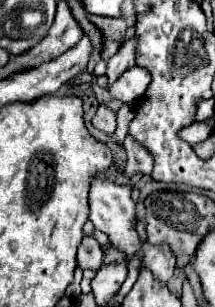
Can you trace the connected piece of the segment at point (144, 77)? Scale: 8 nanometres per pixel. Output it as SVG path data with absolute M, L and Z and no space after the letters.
M132 67L132 69L124 71L124 75L120 75L120 79L110 87L110 95L124 103L138 101L146 93L150 79L152 79L152 75L146 69Z

